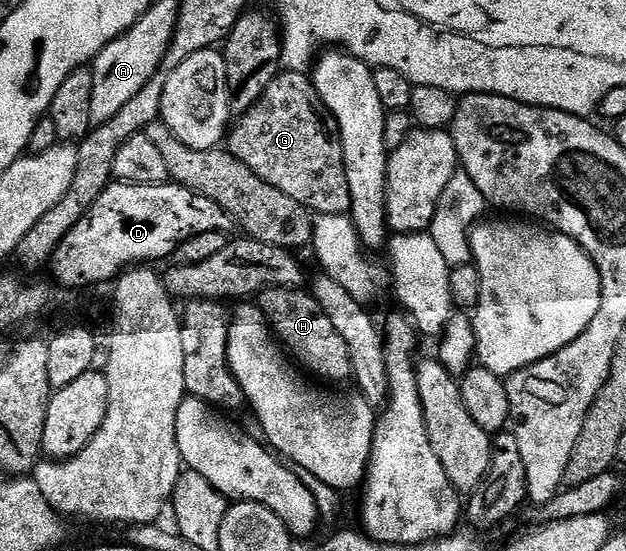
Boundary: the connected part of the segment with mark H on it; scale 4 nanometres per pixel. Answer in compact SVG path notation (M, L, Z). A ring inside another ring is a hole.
M264 289L258 294L258 304L277 342L305 374L321 377L324 381L347 382L351 378L352 364L346 342L330 324L330 319L326 319L326 311L318 307L311 292L304 289Z

